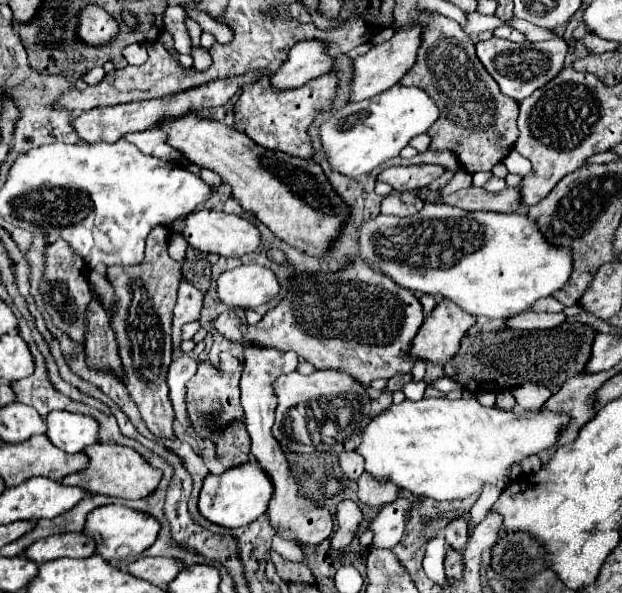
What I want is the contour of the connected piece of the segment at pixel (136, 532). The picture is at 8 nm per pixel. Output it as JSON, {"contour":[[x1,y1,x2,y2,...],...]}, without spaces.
{"contour":[[108,504,108,506,92,510,92,514,88,514,86,526,82,530,82,534,92,538,96,544,94,554,104,560,120,560,126,556,142,554,146,548,152,546,158,532,160,532,160,524,156,522,154,516,150,516,146,512,136,512,136,510,130,510,124,506,116,506,116,504]]}

